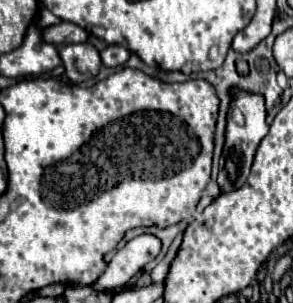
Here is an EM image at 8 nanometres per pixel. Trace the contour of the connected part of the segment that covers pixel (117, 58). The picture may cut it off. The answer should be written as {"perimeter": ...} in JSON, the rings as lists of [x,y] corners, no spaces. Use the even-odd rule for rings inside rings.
{"perimeter":[[[108,45],[104,51],[100,51],[100,59],[106,67],[118,67],[124,65],[130,57],[130,51],[120,45]]]}

